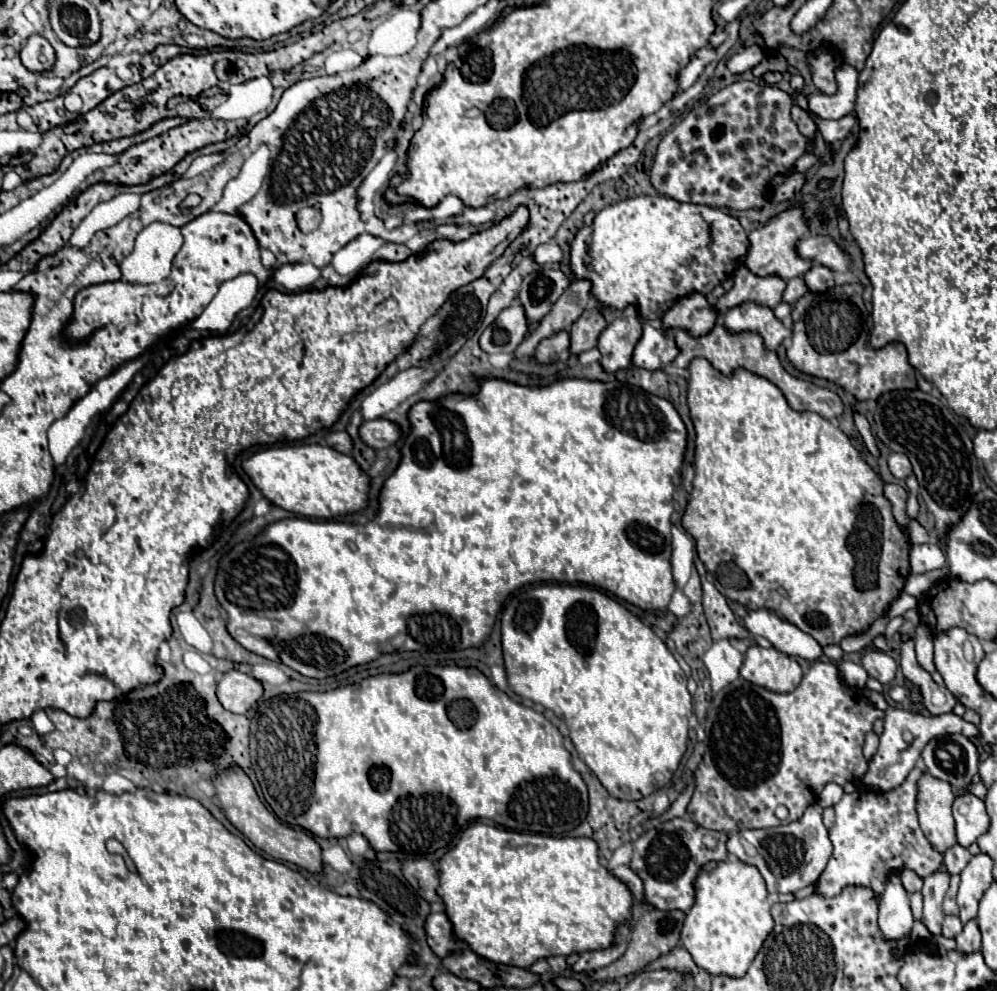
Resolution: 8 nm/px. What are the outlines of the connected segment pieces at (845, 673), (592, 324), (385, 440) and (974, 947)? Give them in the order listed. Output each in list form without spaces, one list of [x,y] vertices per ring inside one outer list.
[[[839,661],[839,673],[843,677],[843,681],[855,689],[863,689],[865,681],[867,681],[867,671],[861,665],[855,665],[851,661]]]
[[[593,309],[593,311],[585,311],[569,329],[569,337],[571,337],[571,355],[579,355],[583,351],[589,351],[597,345],[599,333],[605,329],[605,319],[603,315]]]
[[[373,419],[365,421],[359,429],[361,439],[373,449],[385,449],[399,441],[401,427],[389,419]]]
[[[969,921],[965,923],[963,931],[959,937],[955,937],[957,941],[957,951],[959,953],[973,953],[981,949],[981,933],[977,927],[977,921]]]

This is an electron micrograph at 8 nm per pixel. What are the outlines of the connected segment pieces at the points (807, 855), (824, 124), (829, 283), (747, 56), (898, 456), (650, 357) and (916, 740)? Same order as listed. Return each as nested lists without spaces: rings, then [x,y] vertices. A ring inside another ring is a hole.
[[[815,803],[795,823],[771,829],[747,829],[741,833],[731,833],[727,849],[739,861],[755,865],[759,869],[769,893],[795,893],[815,883],[831,857],[833,845],[827,837],[827,829],[821,821],[821,815],[821,807]]]
[[[809,111],[809,113],[811,113],[811,117],[813,117],[819,127],[818,129],[823,135],[824,140],[831,144],[838,140],[843,140],[854,126],[858,125],[857,118],[852,114],[846,115],[840,120],[825,120],[811,111]]]
[[[813,265],[803,275],[803,281],[805,281],[807,289],[813,291],[813,293],[823,293],[823,291],[827,291],[827,289],[831,289],[835,285],[833,283],[833,273],[823,265]]]
[[[758,45],[745,47],[742,52],[735,54],[727,61],[727,68],[733,74],[742,74],[747,70],[754,68],[764,58],[766,53],[763,48]]]
[[[891,453],[889,455],[889,471],[897,479],[907,479],[911,475],[911,463],[903,453]]]
[[[643,321],[643,337],[633,351],[633,367],[657,371],[665,369],[675,357],[679,349],[673,339],[671,329],[655,329],[647,321]]]
[[[867,691],[867,697],[869,701],[883,709],[885,711],[885,731],[881,735],[881,743],[879,743],[879,749],[873,757],[873,761],[869,763],[869,769],[863,777],[865,783],[873,783],[877,789],[881,791],[891,791],[895,787],[899,787],[907,773],[915,767],[917,763],[917,757],[921,755],[923,747],[927,745],[929,739],[933,739],[935,735],[945,735],[945,733],[963,733],[965,737],[975,737],[979,733],[979,729],[967,721],[963,721],[961,717],[953,715],[953,713],[945,713],[945,715],[937,715],[937,717],[925,717],[925,715],[917,715],[917,713],[911,713],[911,711],[905,711],[905,709],[897,709],[897,707],[891,707],[885,697],[881,693],[875,693],[875,691]]]

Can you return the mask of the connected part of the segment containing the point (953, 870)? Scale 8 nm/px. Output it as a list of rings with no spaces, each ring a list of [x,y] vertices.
[[[953,845],[951,849],[947,849],[947,853],[943,857],[945,857],[943,865],[945,865],[947,873],[949,875],[959,875],[965,869],[965,865],[969,863],[971,853],[967,849],[963,849],[961,845]]]

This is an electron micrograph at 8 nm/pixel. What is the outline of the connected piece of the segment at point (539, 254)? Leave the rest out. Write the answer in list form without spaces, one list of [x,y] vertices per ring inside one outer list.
[[[549,241],[545,245],[539,245],[533,253],[533,261],[541,267],[547,267],[547,265],[553,265],[553,263],[559,263],[563,257],[563,251],[559,249],[559,245],[555,241]]]

